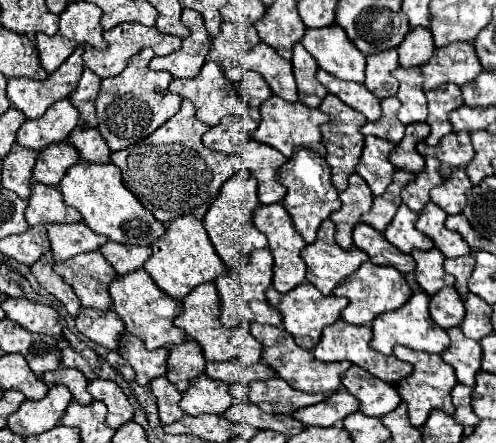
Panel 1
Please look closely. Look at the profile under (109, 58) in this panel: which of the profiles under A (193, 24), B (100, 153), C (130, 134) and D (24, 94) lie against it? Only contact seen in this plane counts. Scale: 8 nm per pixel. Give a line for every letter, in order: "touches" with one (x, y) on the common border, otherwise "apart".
A: touches (172, 53)
B: apart
C: touches (129, 61)
D: touches (82, 55)

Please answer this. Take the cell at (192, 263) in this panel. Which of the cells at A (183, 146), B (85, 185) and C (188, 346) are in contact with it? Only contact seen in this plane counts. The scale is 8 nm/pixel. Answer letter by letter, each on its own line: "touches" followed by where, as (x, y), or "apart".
A: touches (184, 214)
B: touches (160, 235)
C: apart

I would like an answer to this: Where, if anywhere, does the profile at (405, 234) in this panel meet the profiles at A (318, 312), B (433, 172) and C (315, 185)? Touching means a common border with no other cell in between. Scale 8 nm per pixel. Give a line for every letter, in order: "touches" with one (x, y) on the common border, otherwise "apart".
A: apart
B: touches (409, 208)
C: apart

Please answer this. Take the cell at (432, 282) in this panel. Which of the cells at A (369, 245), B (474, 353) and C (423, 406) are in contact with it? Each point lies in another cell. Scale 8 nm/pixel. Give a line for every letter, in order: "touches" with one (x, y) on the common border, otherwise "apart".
A: touches (414, 262)
B: apart
C: apart

